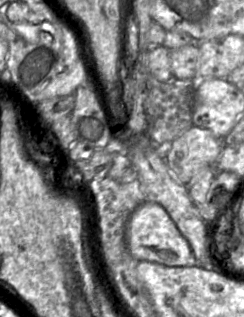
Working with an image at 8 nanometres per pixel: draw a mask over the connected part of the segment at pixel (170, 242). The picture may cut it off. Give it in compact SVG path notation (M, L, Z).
M145 201L134 210L126 223L125 243L132 257L139 262L155 262L168 267L183 267L193 263L193 253L187 239L167 211L156 202Z

